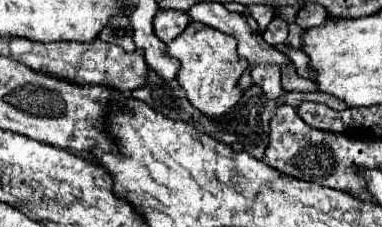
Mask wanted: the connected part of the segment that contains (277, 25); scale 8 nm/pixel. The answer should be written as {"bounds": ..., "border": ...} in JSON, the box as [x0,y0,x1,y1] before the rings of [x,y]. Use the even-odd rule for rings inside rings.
{"bounds":[264,18,288,48],"border":[[[274,18],[270,22],[270,26],[268,26],[268,30],[264,32],[264,40],[268,44],[272,44],[272,46],[282,48],[282,44],[288,42],[286,38],[288,38],[288,24],[284,20],[280,20],[280,18]]]}

